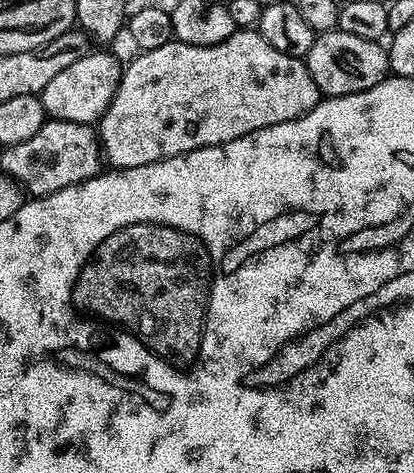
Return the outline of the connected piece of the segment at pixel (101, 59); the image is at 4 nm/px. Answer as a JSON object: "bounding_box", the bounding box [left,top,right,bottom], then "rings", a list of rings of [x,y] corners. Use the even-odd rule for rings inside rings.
{"bounding_box":[39,51,123,123],"rings":[[[90,51],[68,68],[63,68],[54,79],[47,82],[47,87],[39,95],[46,115],[54,121],[96,123],[110,106],[114,92],[121,82],[123,66],[111,54]]]}

